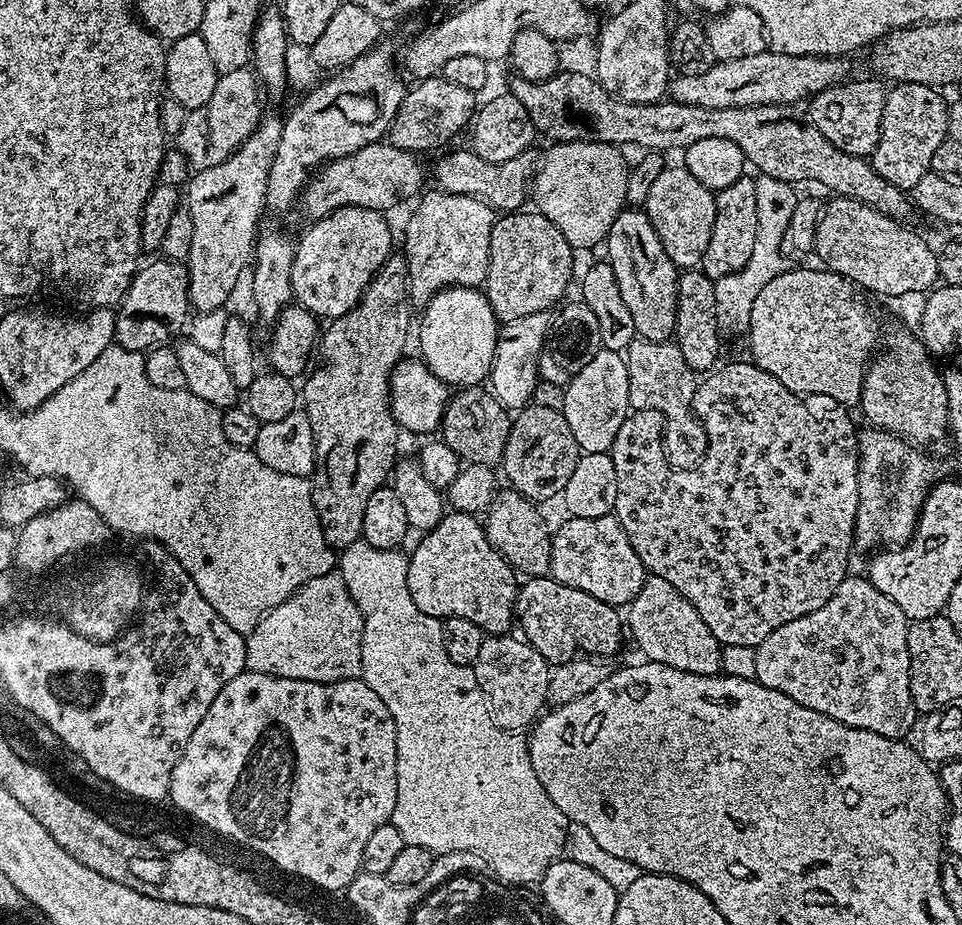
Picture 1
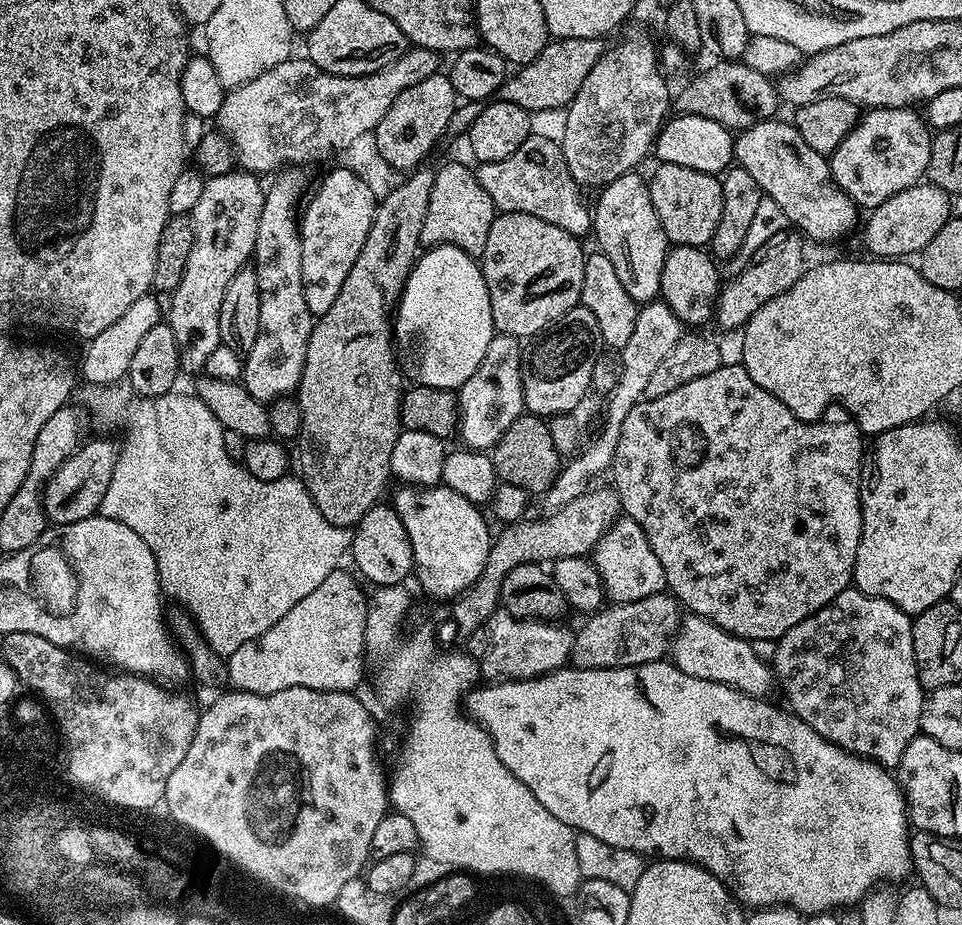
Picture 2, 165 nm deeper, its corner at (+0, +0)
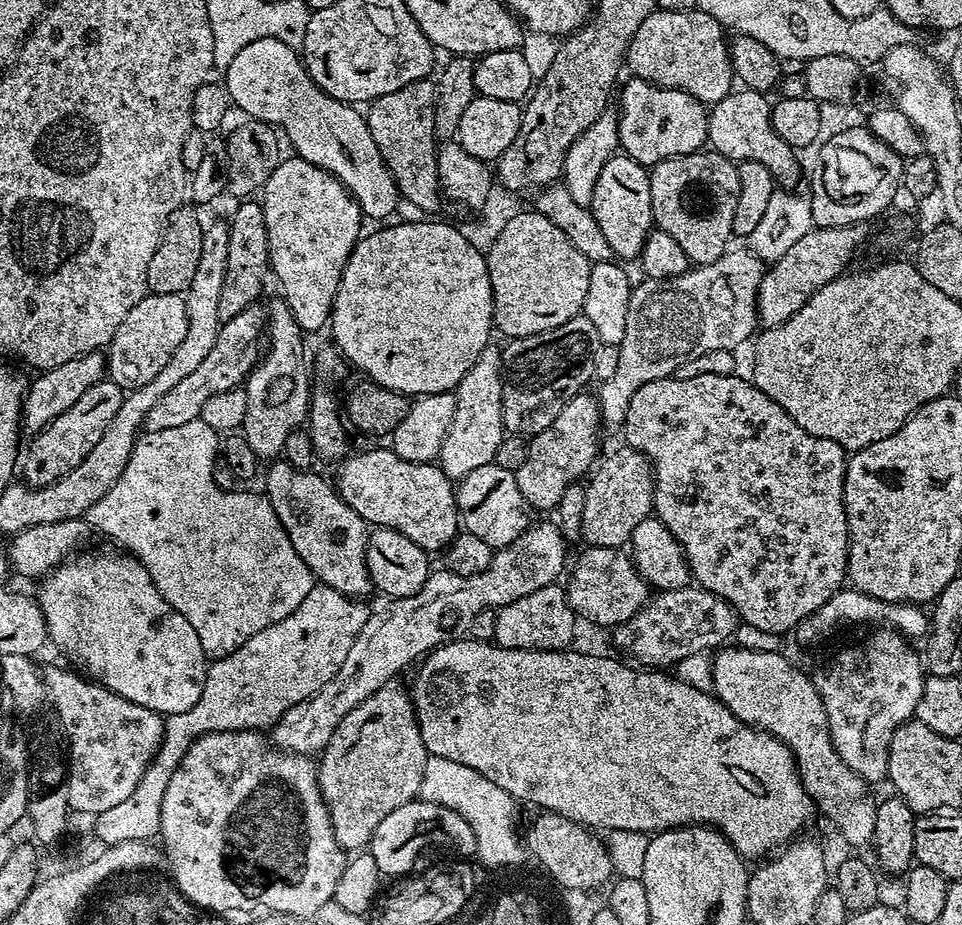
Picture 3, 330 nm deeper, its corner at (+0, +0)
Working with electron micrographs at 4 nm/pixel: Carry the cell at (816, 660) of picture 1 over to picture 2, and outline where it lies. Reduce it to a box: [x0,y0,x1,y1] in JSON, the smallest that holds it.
[774,586,926,769]

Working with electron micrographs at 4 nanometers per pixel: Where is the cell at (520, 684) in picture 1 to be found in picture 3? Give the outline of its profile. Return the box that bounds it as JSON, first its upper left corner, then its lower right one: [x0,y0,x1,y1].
[494,583,578,652]

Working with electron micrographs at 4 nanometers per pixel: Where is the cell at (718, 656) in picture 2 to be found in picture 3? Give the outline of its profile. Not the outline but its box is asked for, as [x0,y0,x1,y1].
[711,646,877,845]

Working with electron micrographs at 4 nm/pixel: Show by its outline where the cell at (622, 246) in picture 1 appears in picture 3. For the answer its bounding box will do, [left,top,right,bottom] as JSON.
[591,154,654,261]

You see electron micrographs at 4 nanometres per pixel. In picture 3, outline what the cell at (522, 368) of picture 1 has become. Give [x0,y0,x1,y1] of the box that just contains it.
[438,343,506,478]

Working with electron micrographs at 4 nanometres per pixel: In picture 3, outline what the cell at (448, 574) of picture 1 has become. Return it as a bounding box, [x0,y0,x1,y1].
[334,446,461,554]

